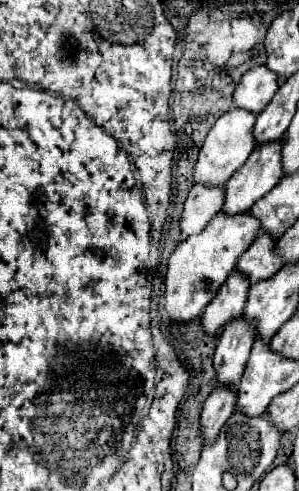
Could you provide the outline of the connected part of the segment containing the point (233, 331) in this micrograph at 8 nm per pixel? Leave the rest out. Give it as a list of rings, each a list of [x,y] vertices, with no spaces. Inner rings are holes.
[[[240,320],[228,324],[224,336],[218,338],[214,352],[214,370],[218,386],[232,388],[240,382],[250,350],[252,350],[252,332],[248,332],[248,328],[240,324]]]

